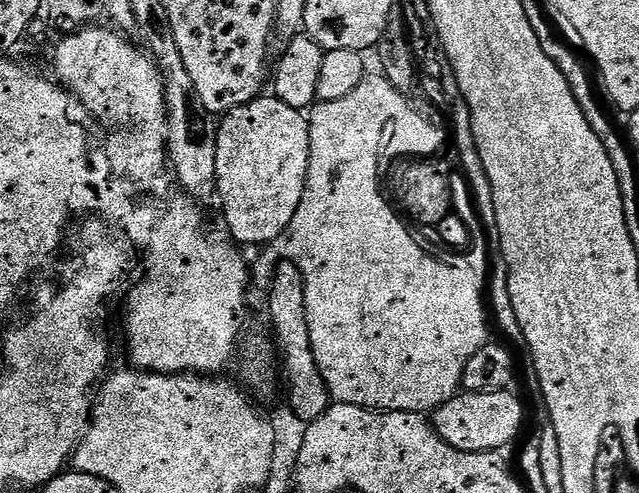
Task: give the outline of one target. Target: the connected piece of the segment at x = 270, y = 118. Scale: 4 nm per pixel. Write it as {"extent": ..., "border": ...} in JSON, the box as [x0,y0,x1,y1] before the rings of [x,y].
{"extent":[215,96,311,246],"border":[[[258,96],[253,101],[235,107],[220,119],[217,127],[215,148],[215,176],[217,177],[217,198],[225,213],[228,233],[237,244],[246,242],[249,246],[261,246],[273,242],[289,229],[291,220],[298,217],[299,200],[303,200],[303,188],[307,184],[311,144],[309,124],[302,111],[283,104],[276,96]]]}

